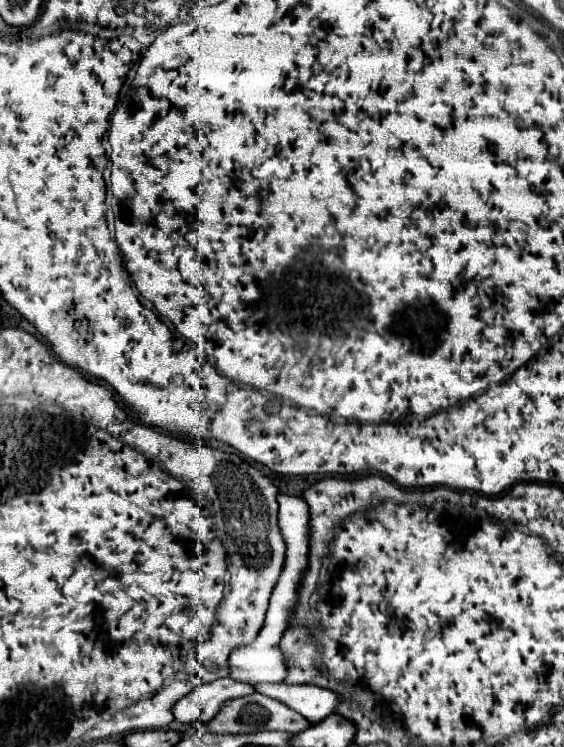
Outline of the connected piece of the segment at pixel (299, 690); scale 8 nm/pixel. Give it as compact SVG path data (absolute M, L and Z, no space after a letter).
M266 683L266 685L256 685L256 691L262 695L268 695L296 713L304 715L310 723L322 721L322 717L328 717L334 713L334 709L340 703L340 695L314 687L314 685L286 685L286 683Z

